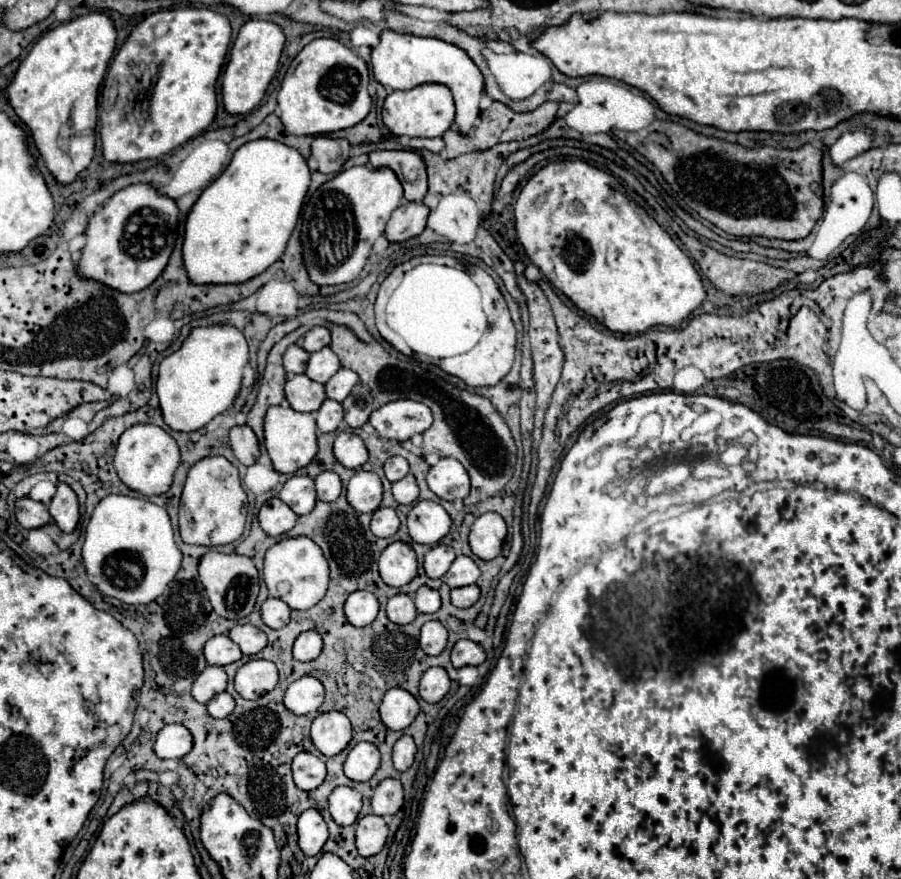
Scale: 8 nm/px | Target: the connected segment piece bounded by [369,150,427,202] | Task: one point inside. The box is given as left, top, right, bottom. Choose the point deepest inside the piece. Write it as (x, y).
(407, 164)

